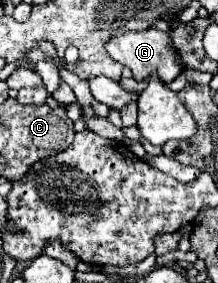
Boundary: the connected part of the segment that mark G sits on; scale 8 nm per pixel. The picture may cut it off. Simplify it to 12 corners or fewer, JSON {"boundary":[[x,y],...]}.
{"boundary":[[126,31],[106,43],[136,81],[158,71],[164,83],[182,73],[164,31]]}

